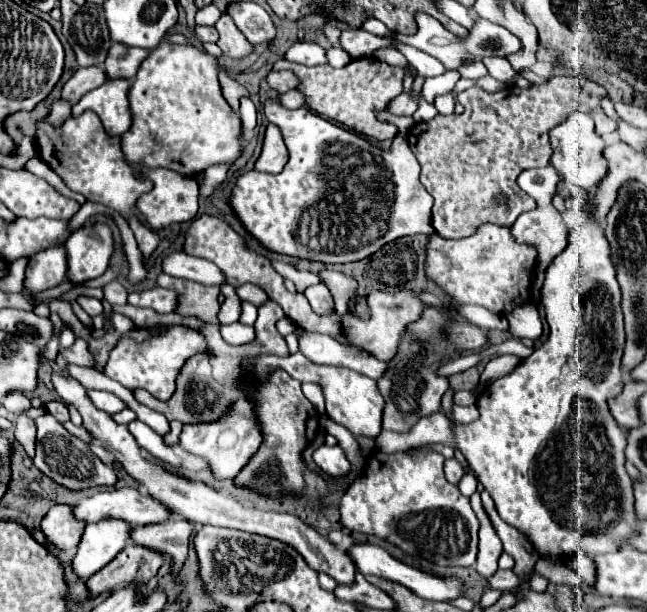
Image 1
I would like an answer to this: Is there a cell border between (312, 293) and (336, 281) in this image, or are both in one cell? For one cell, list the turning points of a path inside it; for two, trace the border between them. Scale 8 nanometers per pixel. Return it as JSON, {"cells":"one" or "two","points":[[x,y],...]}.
{"cells":"two","points":[[320,282],[329,288],[330,294],[332,295],[334,301],[334,312]]}

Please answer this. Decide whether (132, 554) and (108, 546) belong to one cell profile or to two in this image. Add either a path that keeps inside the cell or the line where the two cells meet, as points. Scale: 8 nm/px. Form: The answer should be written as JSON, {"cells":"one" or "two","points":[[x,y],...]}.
{"cells":"two","points":[[86,580],[97,574],[97,571],[100,571],[103,567],[108,566],[123,550],[123,547],[130,542]]}

